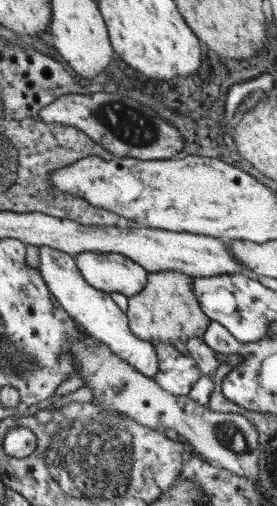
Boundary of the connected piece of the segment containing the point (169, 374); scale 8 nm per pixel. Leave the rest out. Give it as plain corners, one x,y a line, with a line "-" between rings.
157,340
150,342
153,343
159,359
158,373
152,378
168,393
186,396
202,376
195,359
178,352
171,344

